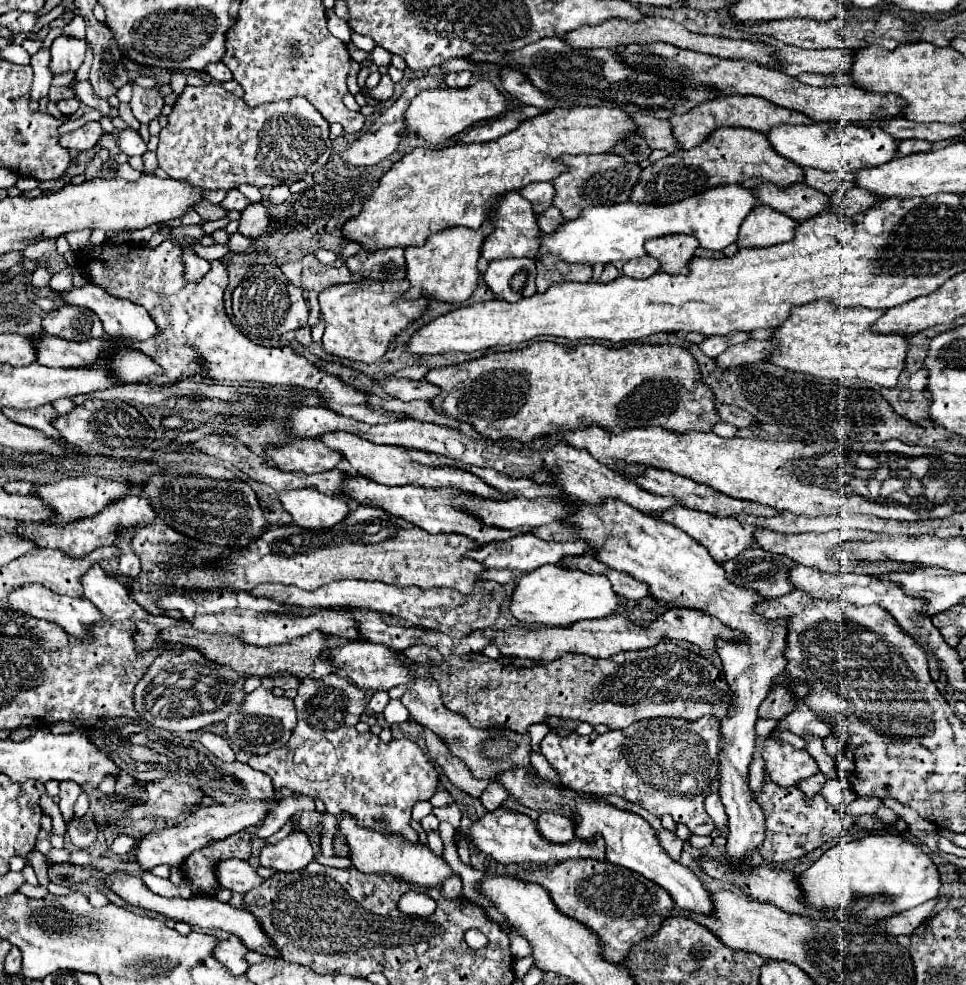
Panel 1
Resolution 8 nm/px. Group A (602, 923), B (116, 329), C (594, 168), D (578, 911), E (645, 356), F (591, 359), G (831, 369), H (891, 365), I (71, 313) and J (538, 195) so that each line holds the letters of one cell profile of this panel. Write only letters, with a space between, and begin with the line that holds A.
A D
B
C
E F
G H
I
J

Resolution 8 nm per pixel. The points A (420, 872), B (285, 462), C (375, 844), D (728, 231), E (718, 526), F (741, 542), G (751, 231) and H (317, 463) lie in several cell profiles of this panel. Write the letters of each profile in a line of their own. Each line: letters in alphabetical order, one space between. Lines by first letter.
A C
B H
D
E F
G

